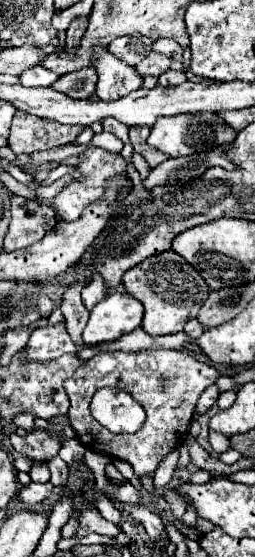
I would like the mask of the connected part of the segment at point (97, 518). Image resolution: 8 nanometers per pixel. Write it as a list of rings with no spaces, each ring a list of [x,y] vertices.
[[[86,508],[80,516],[80,528],[78,528],[76,536],[86,536],[90,532],[104,534],[104,536],[116,536],[122,532],[122,528],[104,520],[96,508]]]

